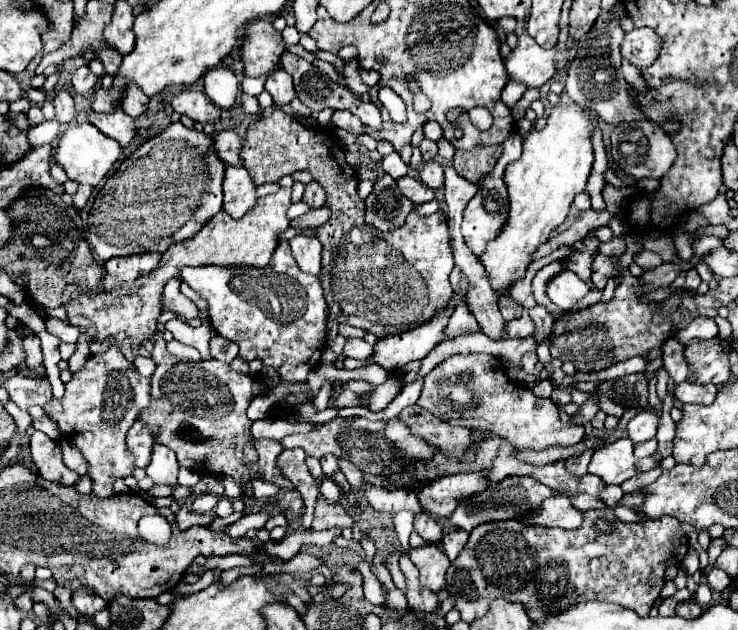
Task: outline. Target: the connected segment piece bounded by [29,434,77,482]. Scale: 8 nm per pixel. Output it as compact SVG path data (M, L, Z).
M45 434L31 436L31 454L37 472L51 482L77 482L77 474L71 472L61 458L61 448Z

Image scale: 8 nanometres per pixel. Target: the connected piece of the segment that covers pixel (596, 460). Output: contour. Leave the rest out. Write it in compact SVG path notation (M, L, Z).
M623 438L605 448L595 450L589 464L589 474L599 476L601 480L605 480L605 484L623 484L625 480L643 472L635 466L633 444Z

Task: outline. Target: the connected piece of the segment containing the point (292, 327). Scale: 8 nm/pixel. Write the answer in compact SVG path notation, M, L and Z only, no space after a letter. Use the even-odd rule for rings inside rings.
M289 242L277 246L273 262L265 268L185 266L181 280L207 300L211 326L217 334L237 342L239 354L247 362L261 358L265 366L273 366L289 382L305 382L307 374L319 366L329 306L321 280L297 268ZM281 276L289 278L281 284Z

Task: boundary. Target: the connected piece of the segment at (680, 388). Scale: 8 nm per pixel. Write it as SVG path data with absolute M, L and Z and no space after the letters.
M681 382L675 386L675 398L685 404L711 404L719 392L717 388L715 388L715 392L701 392L701 390L705 390L703 384Z

